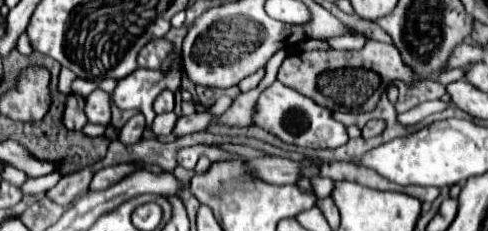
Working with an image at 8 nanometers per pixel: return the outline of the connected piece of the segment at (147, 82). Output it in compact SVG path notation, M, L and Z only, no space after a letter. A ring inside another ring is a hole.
M175 63L169 71L137 69L125 79L121 79L113 91L113 101L121 109L137 109L145 115L147 125L153 123L153 101L157 95L169 89L177 93L181 89L181 65Z

